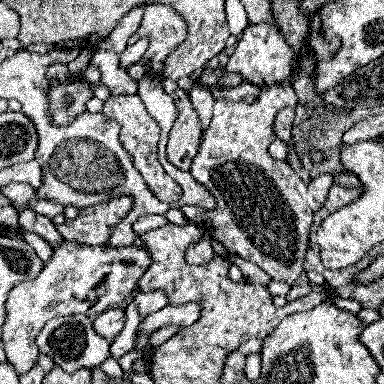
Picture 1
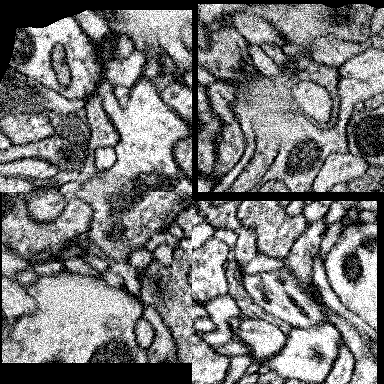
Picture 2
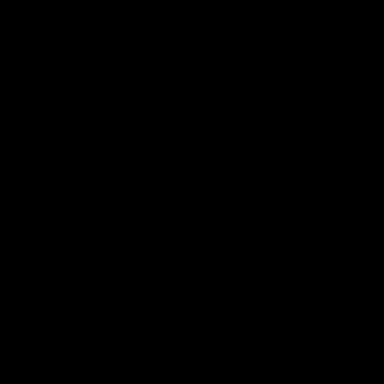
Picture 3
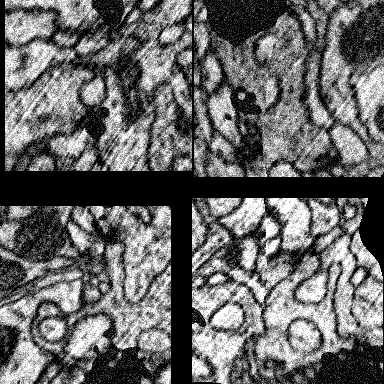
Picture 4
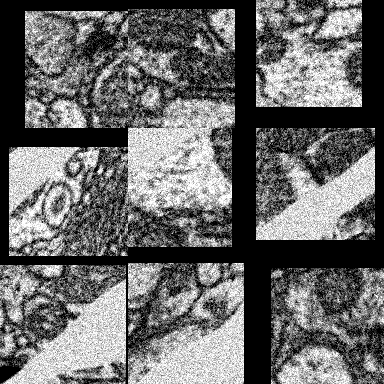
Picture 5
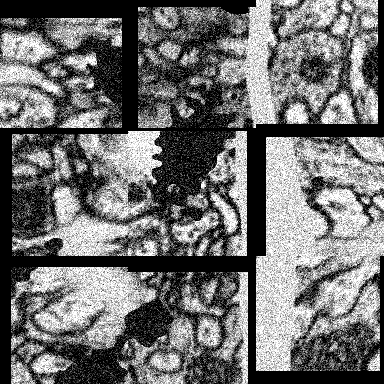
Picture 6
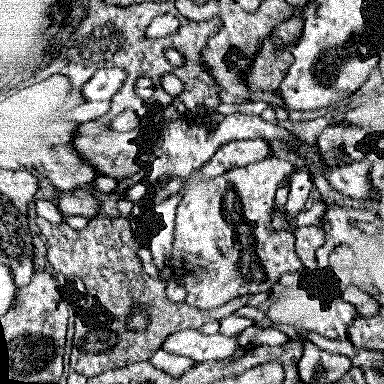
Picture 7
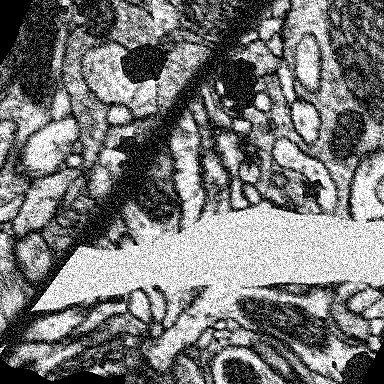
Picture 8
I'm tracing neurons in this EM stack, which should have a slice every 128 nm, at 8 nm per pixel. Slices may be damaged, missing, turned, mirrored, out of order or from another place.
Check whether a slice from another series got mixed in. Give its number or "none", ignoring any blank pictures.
5

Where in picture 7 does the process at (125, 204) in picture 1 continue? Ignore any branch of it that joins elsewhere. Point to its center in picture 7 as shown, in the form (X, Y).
(104, 260)

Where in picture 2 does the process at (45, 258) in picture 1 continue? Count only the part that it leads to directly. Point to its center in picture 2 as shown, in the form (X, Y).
(330, 300)

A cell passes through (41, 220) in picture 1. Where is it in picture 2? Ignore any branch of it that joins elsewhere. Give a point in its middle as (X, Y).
(301, 262)

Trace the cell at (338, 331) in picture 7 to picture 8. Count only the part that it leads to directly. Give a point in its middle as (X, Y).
(39, 207)

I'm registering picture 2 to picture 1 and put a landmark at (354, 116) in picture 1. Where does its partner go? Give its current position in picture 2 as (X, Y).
(44, 120)

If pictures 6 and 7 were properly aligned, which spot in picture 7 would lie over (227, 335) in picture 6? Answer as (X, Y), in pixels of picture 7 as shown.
(95, 88)

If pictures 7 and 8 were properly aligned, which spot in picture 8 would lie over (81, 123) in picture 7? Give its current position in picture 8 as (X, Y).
(277, 101)

